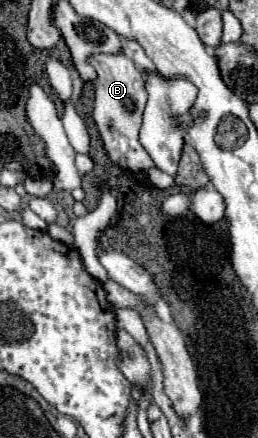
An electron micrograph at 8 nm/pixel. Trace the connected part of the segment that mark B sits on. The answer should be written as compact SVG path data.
M97 54L97 56L91 56L89 62L97 70L93 120L101 134L107 156L111 158L113 164L131 172L155 168L151 156L145 152L145 148L139 142L141 116L143 116L145 100L147 100L141 72L135 68L133 60L127 58L125 54Z

